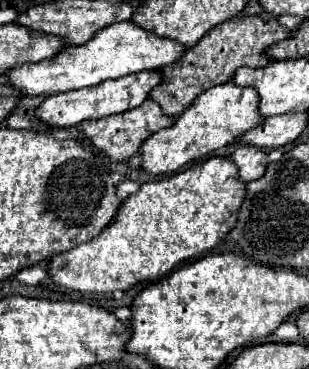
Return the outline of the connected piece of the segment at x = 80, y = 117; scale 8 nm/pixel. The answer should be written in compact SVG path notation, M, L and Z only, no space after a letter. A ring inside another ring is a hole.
M138 72L138 74L128 74L116 80L108 80L108 82L100 82L100 86L90 86L84 90L70 90L70 92L62 92L62 94L54 94L48 96L40 108L36 110L36 116L50 124L50 126L76 126L80 122L86 120L94 120L94 118L104 118L110 114L122 114L126 110L138 108L142 106L142 102L148 98L150 90L154 86L158 86L162 82L162 74L160 72Z

